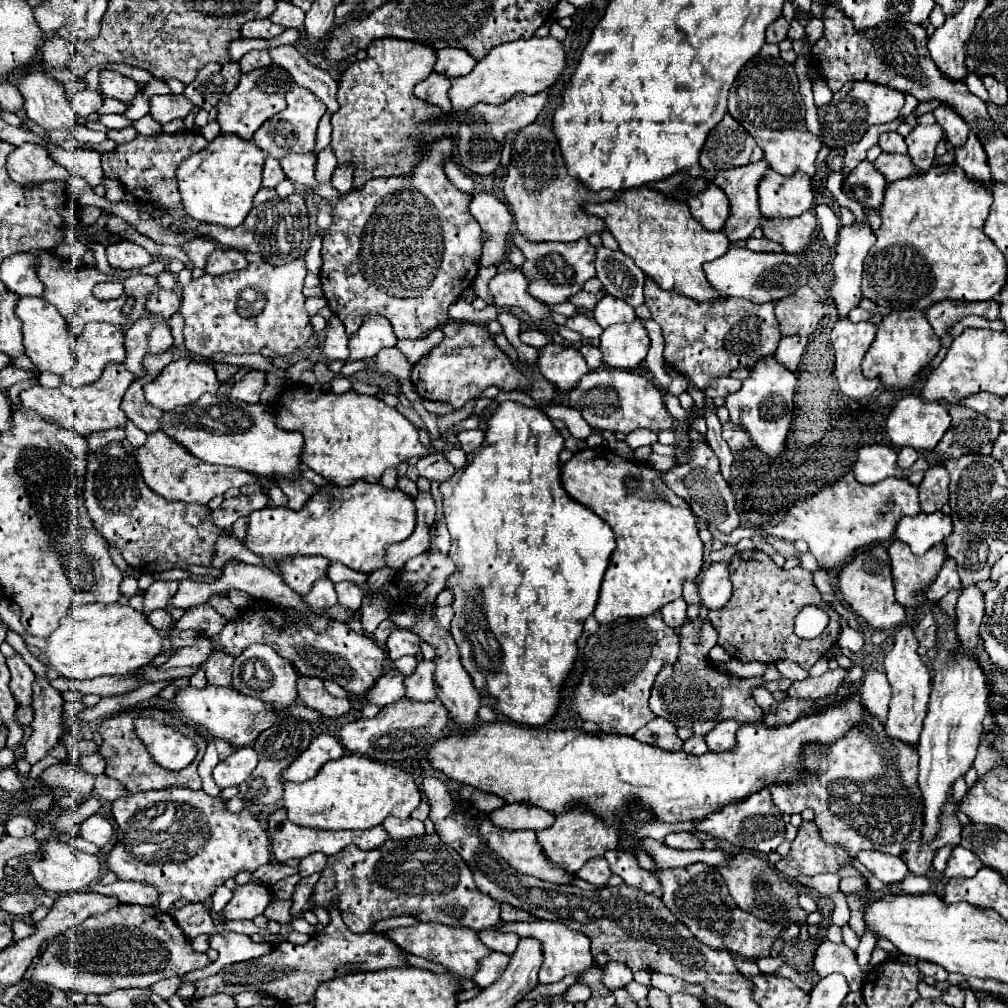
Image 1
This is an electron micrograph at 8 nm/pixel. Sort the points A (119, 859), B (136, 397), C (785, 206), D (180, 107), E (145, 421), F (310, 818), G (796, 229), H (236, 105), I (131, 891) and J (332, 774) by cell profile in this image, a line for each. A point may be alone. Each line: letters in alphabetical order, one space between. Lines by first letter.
A
B E
C
D
F J
G
H
I

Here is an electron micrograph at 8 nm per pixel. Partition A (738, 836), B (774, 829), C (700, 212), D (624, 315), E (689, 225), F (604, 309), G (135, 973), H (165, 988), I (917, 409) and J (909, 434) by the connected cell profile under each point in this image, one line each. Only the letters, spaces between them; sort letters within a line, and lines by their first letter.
A B
C
D F
E
G
H
I J

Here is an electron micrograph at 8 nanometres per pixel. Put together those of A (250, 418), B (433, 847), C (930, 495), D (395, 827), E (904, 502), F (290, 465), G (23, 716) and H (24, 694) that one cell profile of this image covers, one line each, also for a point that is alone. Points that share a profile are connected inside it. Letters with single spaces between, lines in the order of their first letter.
A F
B
C
D
E
G
H

